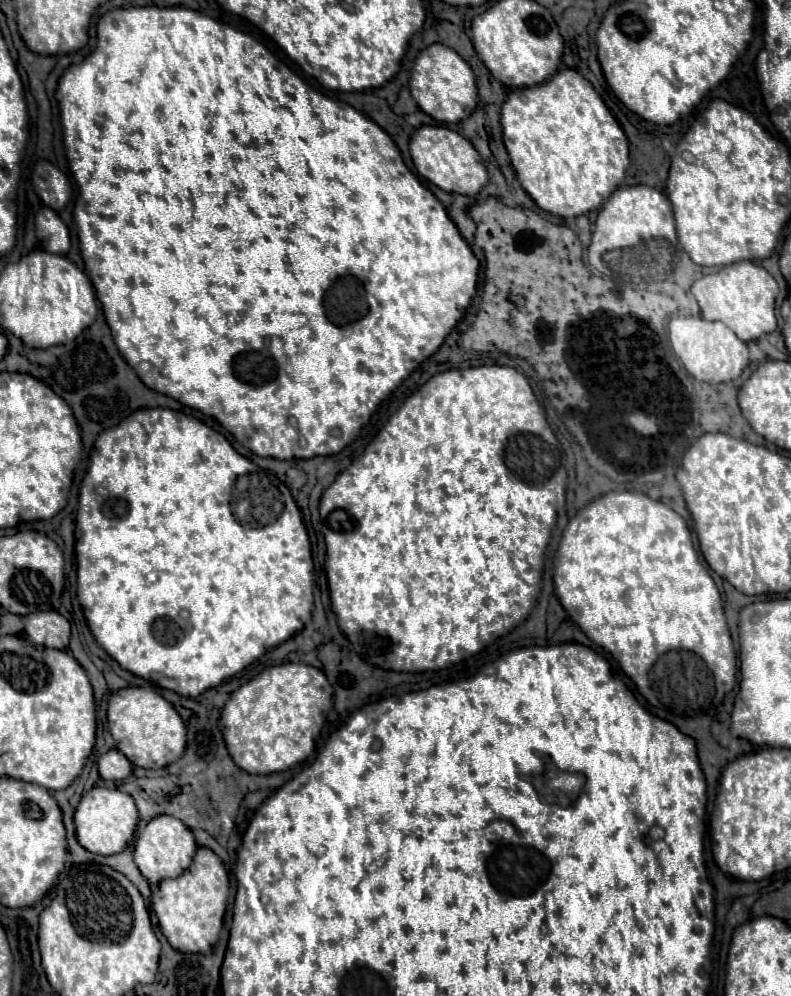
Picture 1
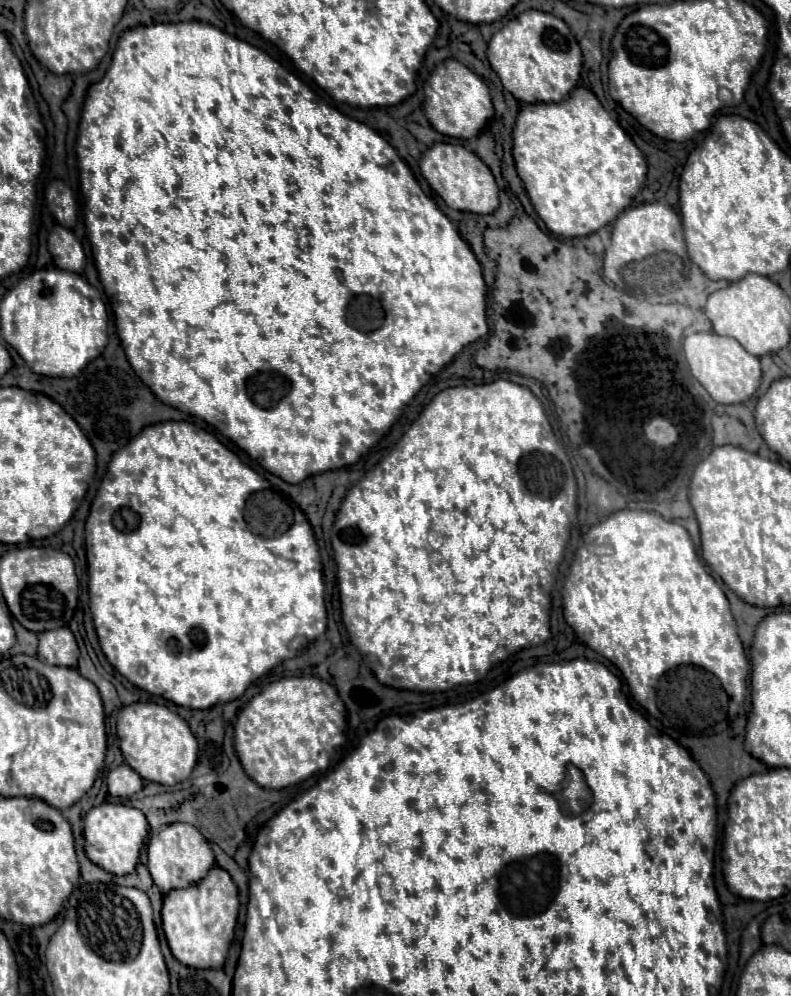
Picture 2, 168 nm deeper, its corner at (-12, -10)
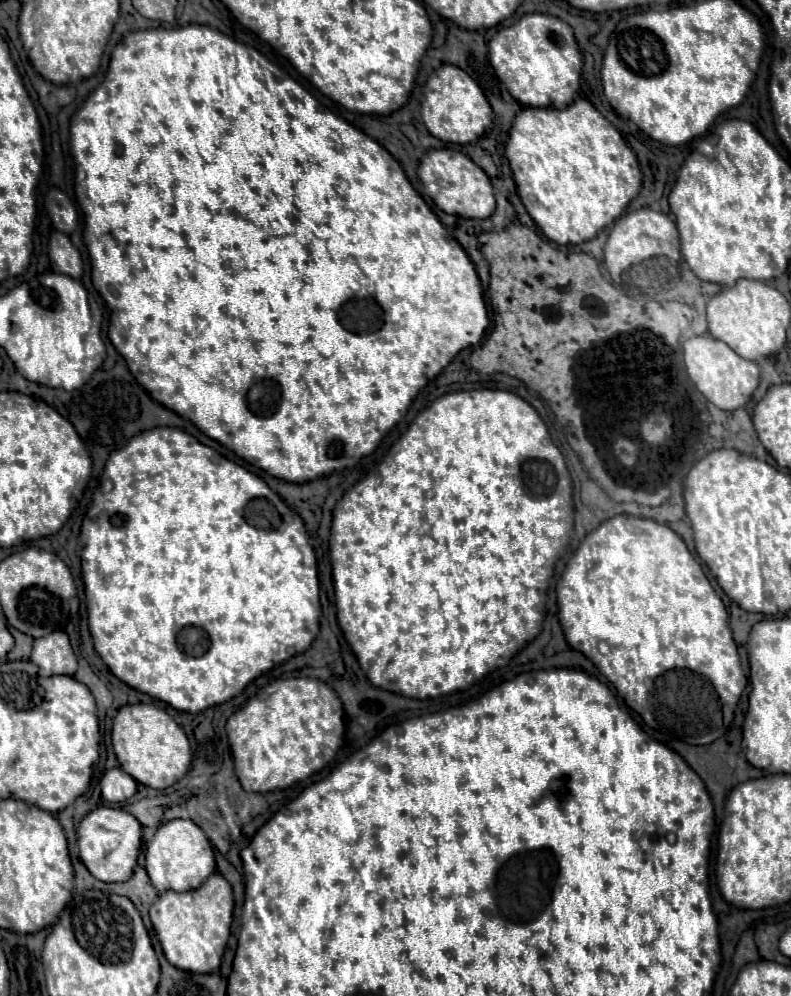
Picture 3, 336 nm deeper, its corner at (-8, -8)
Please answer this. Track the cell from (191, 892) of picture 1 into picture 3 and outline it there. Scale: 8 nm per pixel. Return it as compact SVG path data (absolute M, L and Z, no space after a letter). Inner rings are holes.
M211 874L203 886L189 892L161 892L149 910L165 958L179 970L211 974L219 970L233 920L233 890L221 874Z

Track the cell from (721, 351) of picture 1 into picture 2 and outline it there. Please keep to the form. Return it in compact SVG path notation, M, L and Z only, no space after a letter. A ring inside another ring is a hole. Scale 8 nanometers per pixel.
M695 332L685 338L685 356L691 374L719 404L737 404L749 400L761 382L759 358L749 354L735 338L719 336L715 332Z

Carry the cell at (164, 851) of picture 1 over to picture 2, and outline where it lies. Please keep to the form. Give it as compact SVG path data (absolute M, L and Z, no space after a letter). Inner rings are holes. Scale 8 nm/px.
M181 822L169 824L157 836L153 836L147 846L147 856L149 856L147 866L153 876L153 882L157 884L157 888L163 894L167 894L173 888L187 888L187 886L199 882L201 878L207 876L207 872L215 864L213 850L211 850L209 842L201 836L201 832L195 826L181 824Z

